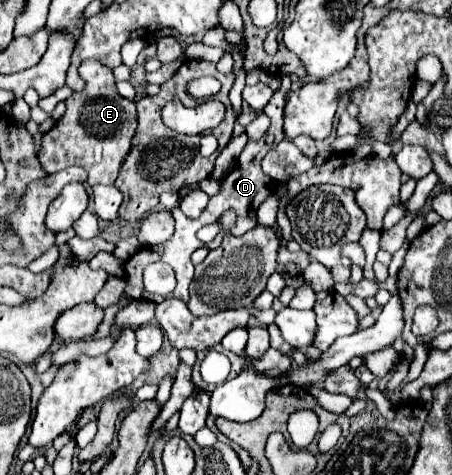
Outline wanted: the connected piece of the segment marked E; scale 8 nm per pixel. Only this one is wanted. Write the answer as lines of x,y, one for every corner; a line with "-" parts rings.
84,61
78,73
86,81
86,87
66,99
66,113
48,133
42,135
38,157
48,173
78,165
86,169
90,185
112,185
130,153
130,141
138,127
136,103
124,99
116,91
116,85
112,85
112,71
102,63

